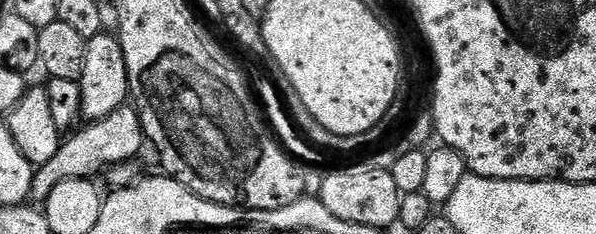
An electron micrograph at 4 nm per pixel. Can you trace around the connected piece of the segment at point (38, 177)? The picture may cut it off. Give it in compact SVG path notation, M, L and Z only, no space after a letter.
M132 105L120 107L106 118L97 121L97 123L88 123L84 125L84 128L82 127L75 133L69 134L61 142L58 153L54 153L54 161L46 161L46 165L35 168L32 177L31 198L37 204L47 203L52 190L56 186L62 185L62 181L92 179L96 177L99 171L100 174L107 172L109 167L114 167L117 163L133 162L137 158L135 155L143 147L146 147L140 114Z

